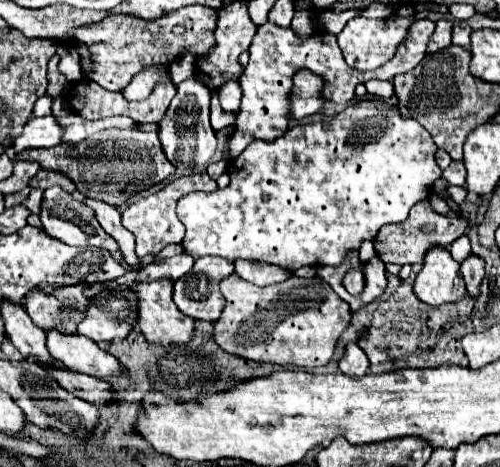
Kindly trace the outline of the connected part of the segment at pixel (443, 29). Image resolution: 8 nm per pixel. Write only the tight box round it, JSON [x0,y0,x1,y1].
[427,18,453,54]

